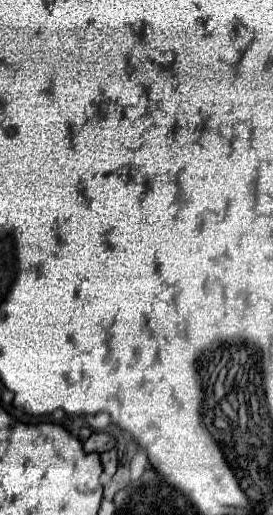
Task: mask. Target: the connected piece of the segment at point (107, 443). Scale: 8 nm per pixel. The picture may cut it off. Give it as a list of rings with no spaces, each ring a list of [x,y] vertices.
[[[93,433],[87,443],[85,443],[85,451],[87,453],[103,453],[115,447],[115,437],[111,433]]]

